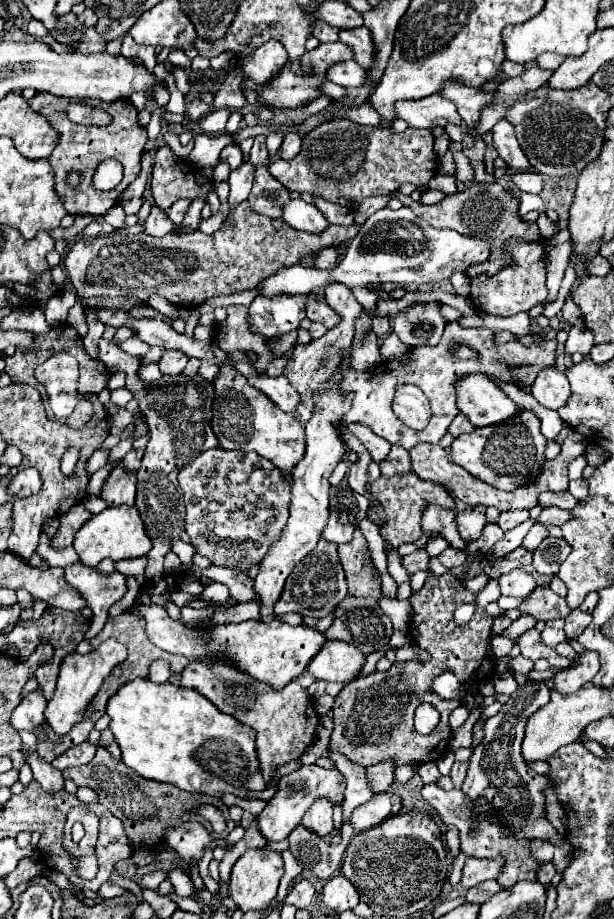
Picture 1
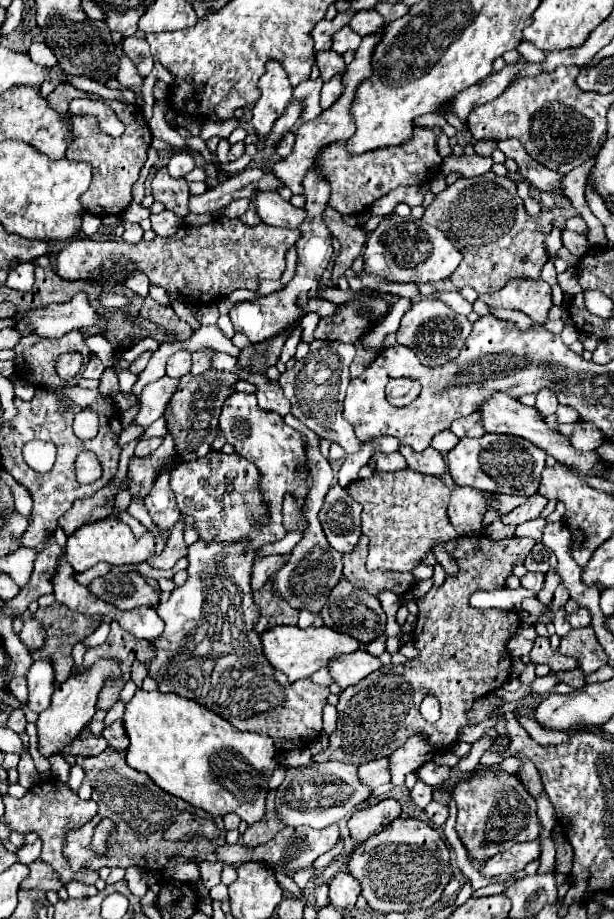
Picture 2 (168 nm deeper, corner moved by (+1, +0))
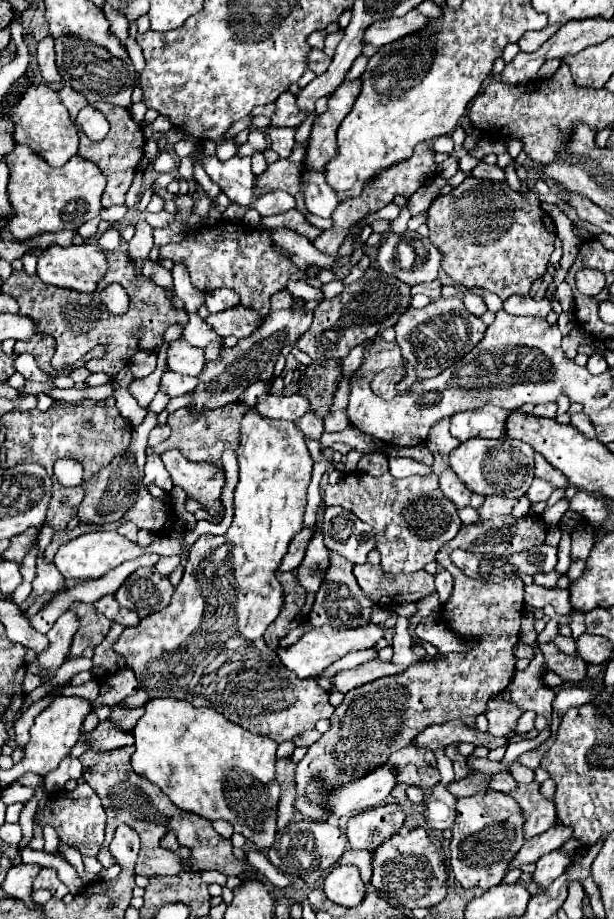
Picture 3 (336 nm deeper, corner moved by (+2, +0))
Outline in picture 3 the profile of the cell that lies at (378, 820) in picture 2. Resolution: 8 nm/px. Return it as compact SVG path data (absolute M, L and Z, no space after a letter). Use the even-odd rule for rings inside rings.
M383 805L371 811L363 811L353 815L347 821L347 839L353 849L375 849L387 837L399 833L403 827L405 813L399 805Z

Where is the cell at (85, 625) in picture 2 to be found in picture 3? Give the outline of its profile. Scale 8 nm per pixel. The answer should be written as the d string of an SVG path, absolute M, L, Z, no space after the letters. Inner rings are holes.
M83 601L71 603L71 611L79 617L79 629L73 637L69 659L81 657L83 649L89 645L97 647L111 627L111 621L103 617L103 613L99 613L91 603L83 603Z

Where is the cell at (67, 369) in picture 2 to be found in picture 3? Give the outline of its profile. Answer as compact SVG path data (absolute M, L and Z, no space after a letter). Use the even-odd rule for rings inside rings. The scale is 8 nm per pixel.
M115 251L115 253L109 253L107 257L111 257L111 267L105 273L105 277L99 281L97 291L101 291L109 283L119 283L131 299L131 307L125 315L113 317L95 301L93 295L79 293L73 289L51 287L51 285L39 281L37 275L27 275L25 271L13 271L11 277L1 285L1 293L15 297L15 301L19 303L21 315L29 315L29 317L37 319L39 333L47 333L57 339L57 351L51 359L51 365L57 371L67 369L67 367L73 369L75 363L79 359L83 359L87 349L95 349L97 345L101 345L101 347L105 347L105 357L95 359L95 371L103 371L103 373L109 373L115 377L119 373L119 369L125 367L129 363L129 359L139 349L151 351L151 347L161 345L167 327L171 327L175 323L187 325L187 313L177 311L171 305L171 301L165 297L161 287L157 287L155 283L151 283L145 277L143 279L135 277L133 263L125 253ZM137 331L141 331L141 337L137 337Z

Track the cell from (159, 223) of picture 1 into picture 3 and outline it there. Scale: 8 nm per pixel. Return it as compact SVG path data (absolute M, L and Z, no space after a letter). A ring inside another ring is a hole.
M159 211L159 213L147 213L145 215L145 221L151 225L151 227L167 227L175 217L167 211Z

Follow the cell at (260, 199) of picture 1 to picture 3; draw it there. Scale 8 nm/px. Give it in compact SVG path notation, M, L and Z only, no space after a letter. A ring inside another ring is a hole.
M285 91L275 101L275 113L271 117L271 125L273 127L297 127L305 117L307 117L307 113L303 113L295 107L295 95Z

